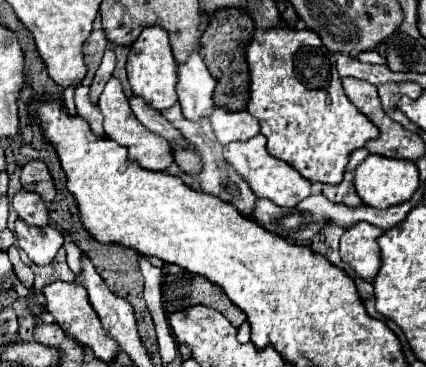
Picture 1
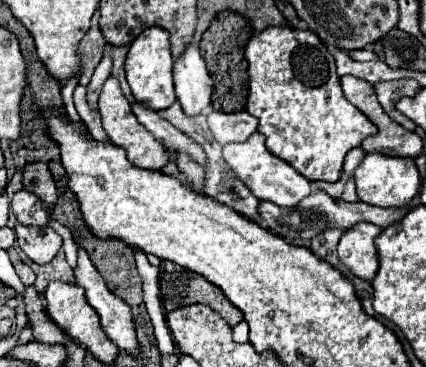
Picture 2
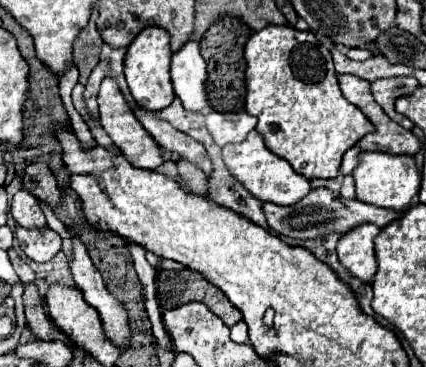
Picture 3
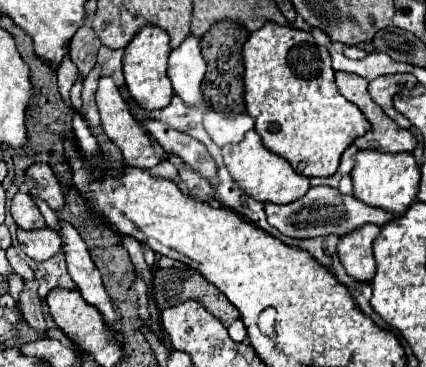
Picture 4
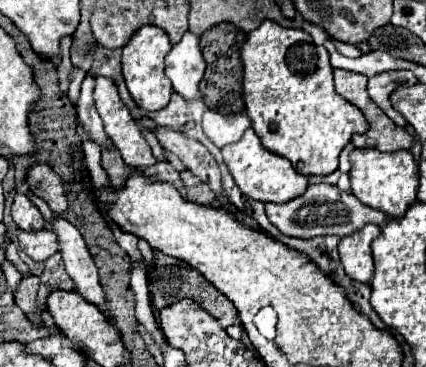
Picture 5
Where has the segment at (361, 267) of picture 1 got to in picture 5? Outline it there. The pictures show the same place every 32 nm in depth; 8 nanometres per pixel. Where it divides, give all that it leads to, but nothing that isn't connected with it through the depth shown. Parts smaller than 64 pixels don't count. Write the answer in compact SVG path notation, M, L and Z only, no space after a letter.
M366 224L356 234L340 238L338 252L340 262L346 270L346 274L356 282L370 282L374 274L374 262L370 252L370 242L380 234L380 228L376 224Z

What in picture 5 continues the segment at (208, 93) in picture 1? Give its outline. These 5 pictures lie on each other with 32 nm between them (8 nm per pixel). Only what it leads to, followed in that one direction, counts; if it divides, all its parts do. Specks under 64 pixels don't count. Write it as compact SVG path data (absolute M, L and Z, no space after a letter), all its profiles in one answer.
M190 30L184 32L182 40L172 46L166 56L166 70L164 74L170 78L174 90L182 94L186 100L200 96L198 84L202 80L206 62L198 48L198 36Z

